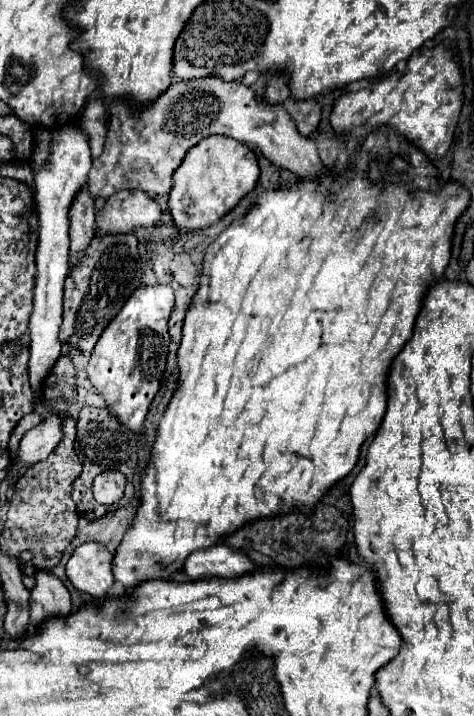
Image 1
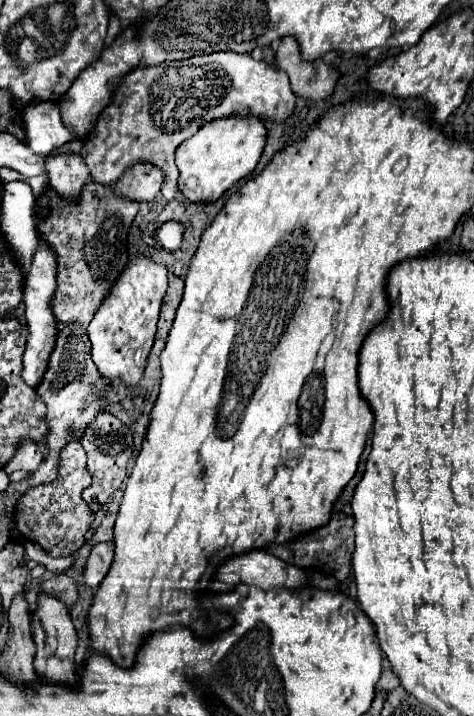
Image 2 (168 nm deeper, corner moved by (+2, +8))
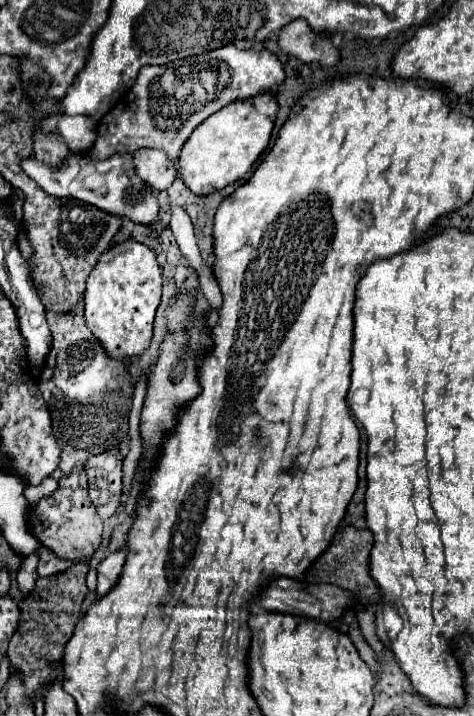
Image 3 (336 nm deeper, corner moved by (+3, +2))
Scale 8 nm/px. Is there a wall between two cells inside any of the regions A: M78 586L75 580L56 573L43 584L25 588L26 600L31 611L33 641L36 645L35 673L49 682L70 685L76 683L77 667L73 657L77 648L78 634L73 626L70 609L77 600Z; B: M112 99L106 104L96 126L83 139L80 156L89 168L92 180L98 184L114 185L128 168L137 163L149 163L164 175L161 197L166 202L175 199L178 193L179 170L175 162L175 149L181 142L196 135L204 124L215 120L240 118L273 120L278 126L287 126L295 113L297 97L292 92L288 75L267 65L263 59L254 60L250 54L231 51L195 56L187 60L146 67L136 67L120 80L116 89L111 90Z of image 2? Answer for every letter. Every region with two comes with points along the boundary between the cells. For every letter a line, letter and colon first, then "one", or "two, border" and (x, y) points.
A: two, border (69, 609), (58, 597), (42, 592), (37, 597), (35, 608), (31, 612)
B: one

